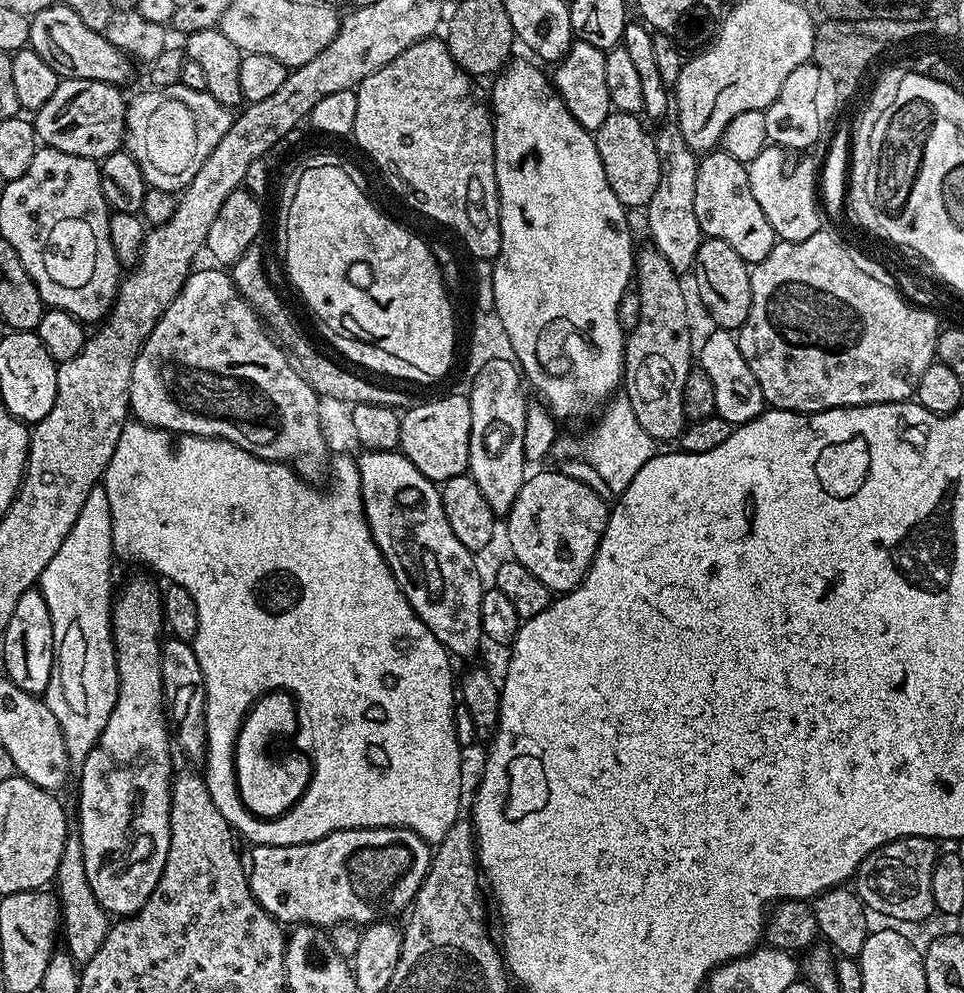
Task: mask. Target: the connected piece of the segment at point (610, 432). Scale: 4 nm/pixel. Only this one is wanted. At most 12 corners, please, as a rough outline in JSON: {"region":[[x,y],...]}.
{"region":[[627,396],[603,405],[584,456],[613,494],[657,455]]}

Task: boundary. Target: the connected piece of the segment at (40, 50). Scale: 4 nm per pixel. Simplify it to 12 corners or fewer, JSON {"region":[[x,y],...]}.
{"region":[[74,10],[31,17],[31,48],[61,78],[117,86],[133,61]]}

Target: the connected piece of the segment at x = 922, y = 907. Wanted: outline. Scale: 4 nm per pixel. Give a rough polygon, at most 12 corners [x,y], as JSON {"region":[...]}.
{"region":[[904,836],[860,863],[869,913],[916,924],[934,916],[938,844]]}

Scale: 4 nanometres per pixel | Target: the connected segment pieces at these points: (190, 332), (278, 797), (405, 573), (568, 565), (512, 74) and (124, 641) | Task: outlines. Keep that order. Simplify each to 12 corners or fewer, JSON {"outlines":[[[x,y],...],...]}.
{"outlines":[[[219,267],[140,347],[139,423],[329,475],[321,397]],[[272,696],[232,736],[232,792],[252,824],[280,824],[306,794],[292,698]],[[403,452],[356,460],[370,534],[453,657],[484,640],[473,552]],[[564,472],[529,475],[506,513],[513,557],[579,586],[609,511]],[[535,63],[490,88],[492,304],[557,421],[621,387],[629,213]],[[164,601],[112,605],[118,702],[80,772],[86,882],[112,918],[170,850]]]}

